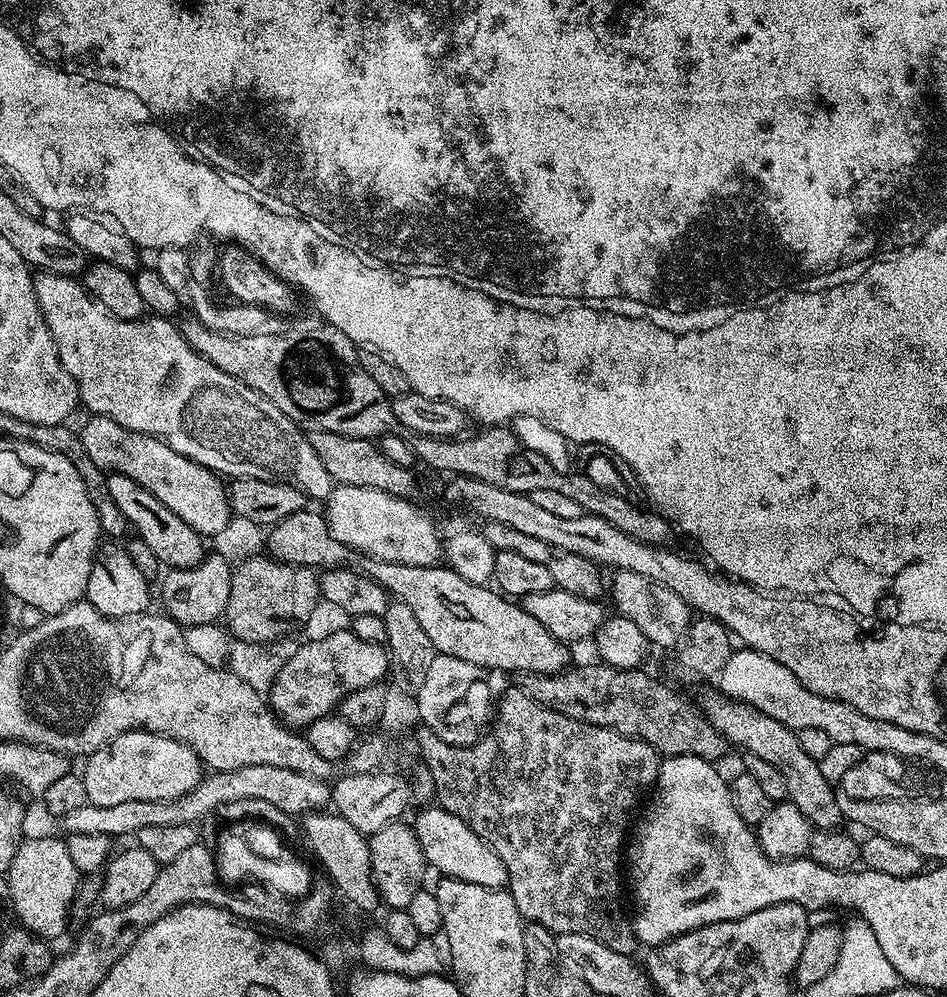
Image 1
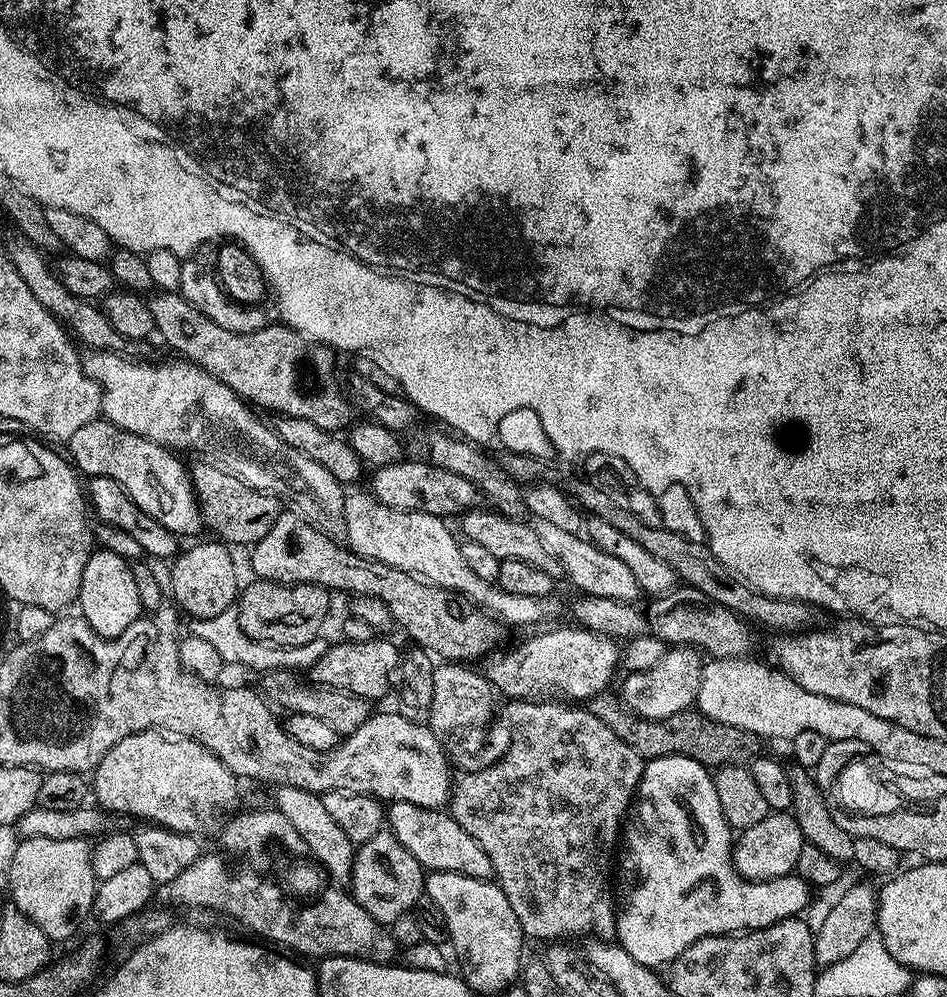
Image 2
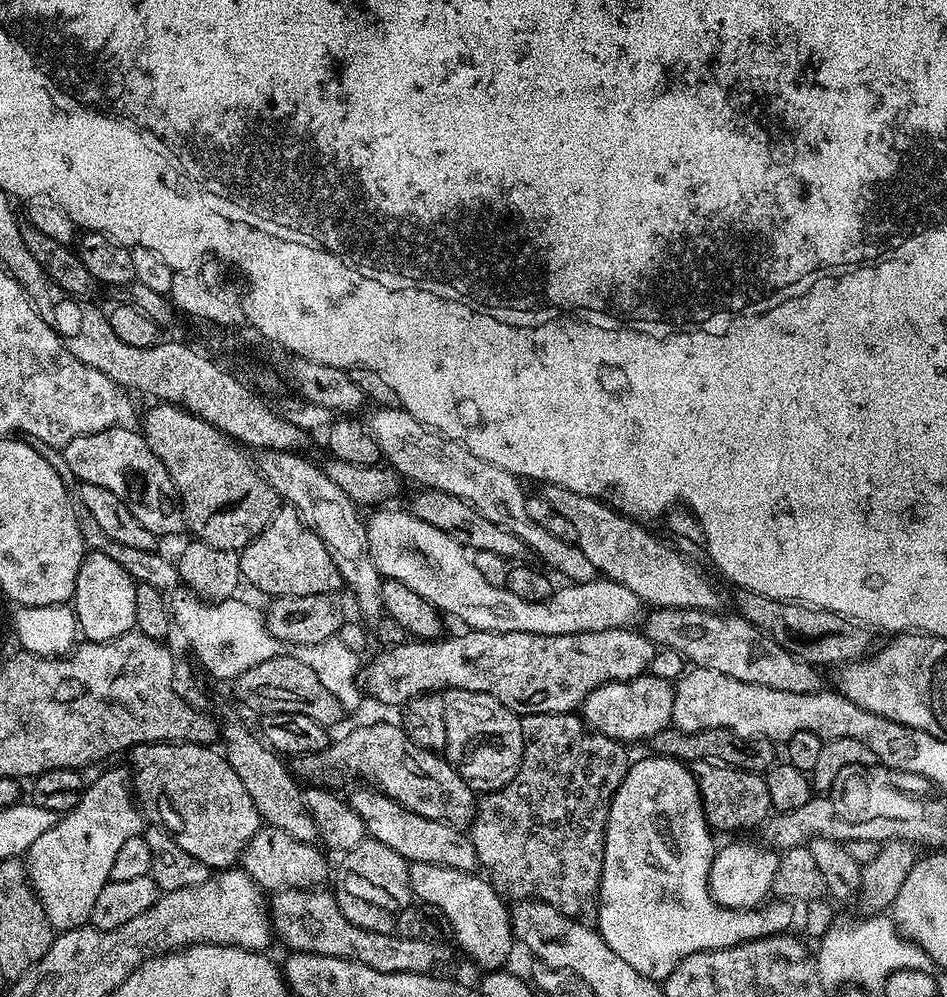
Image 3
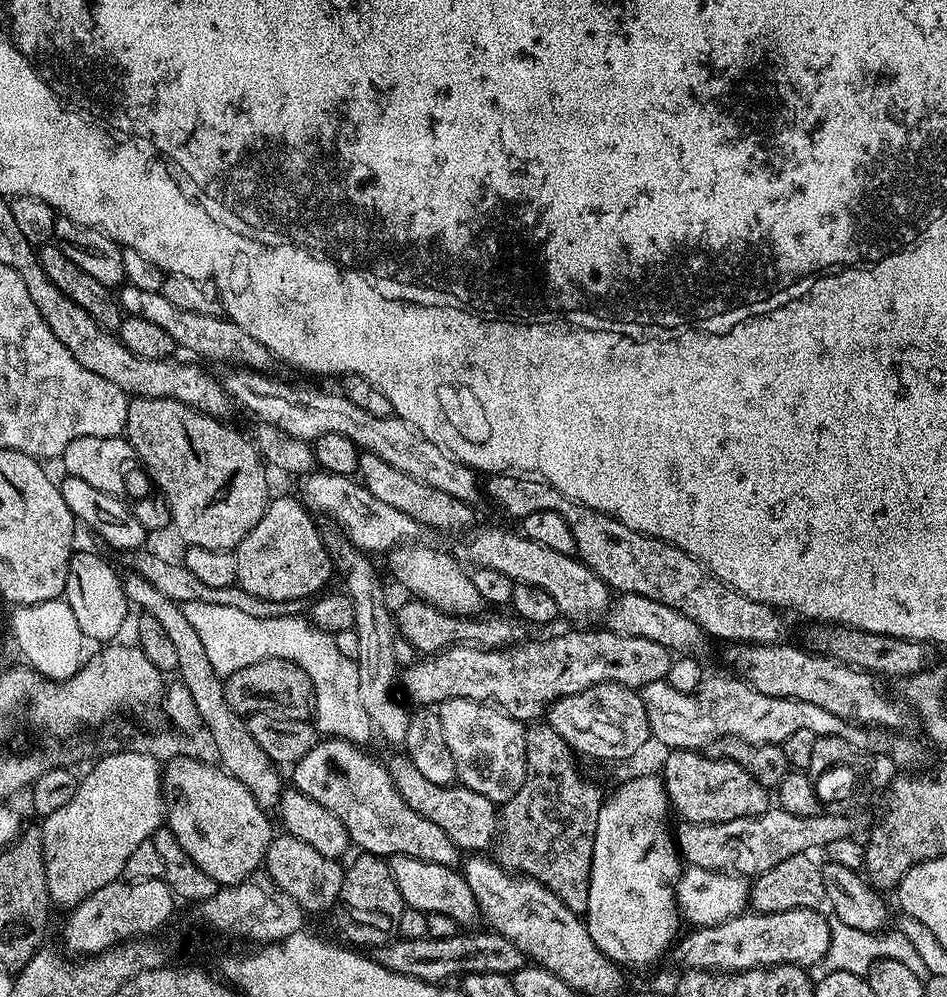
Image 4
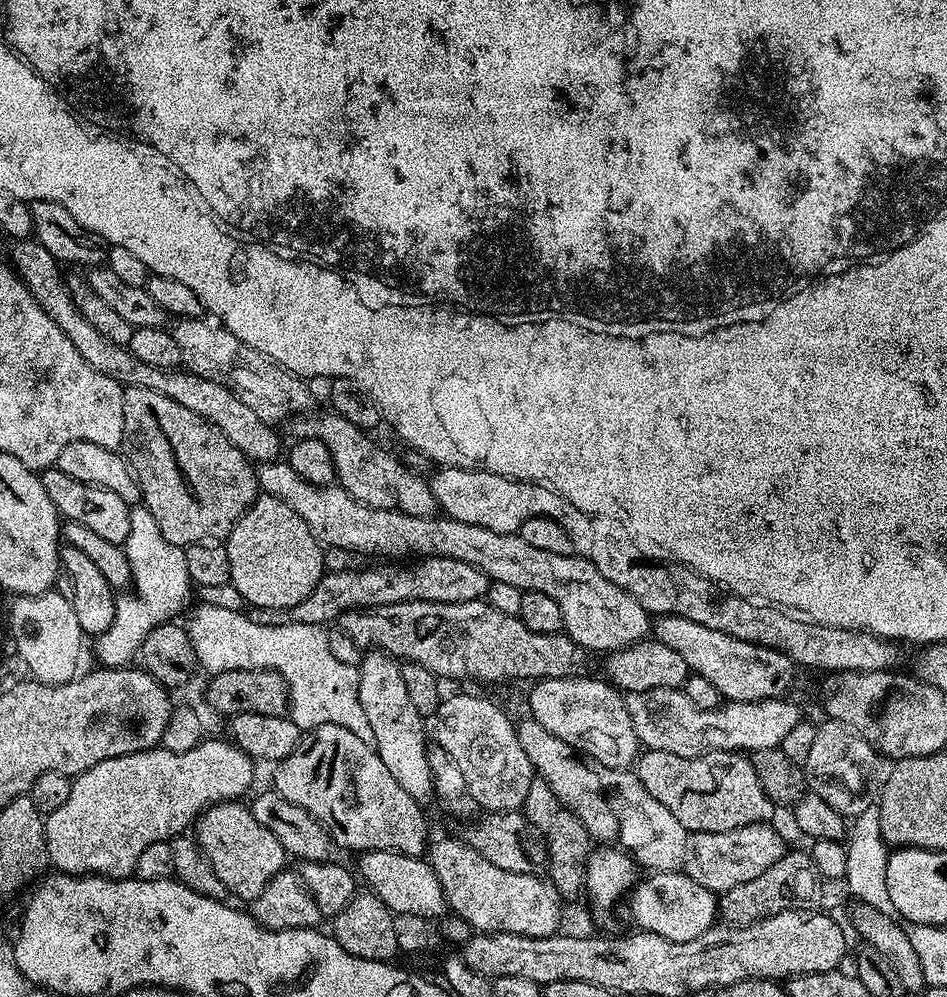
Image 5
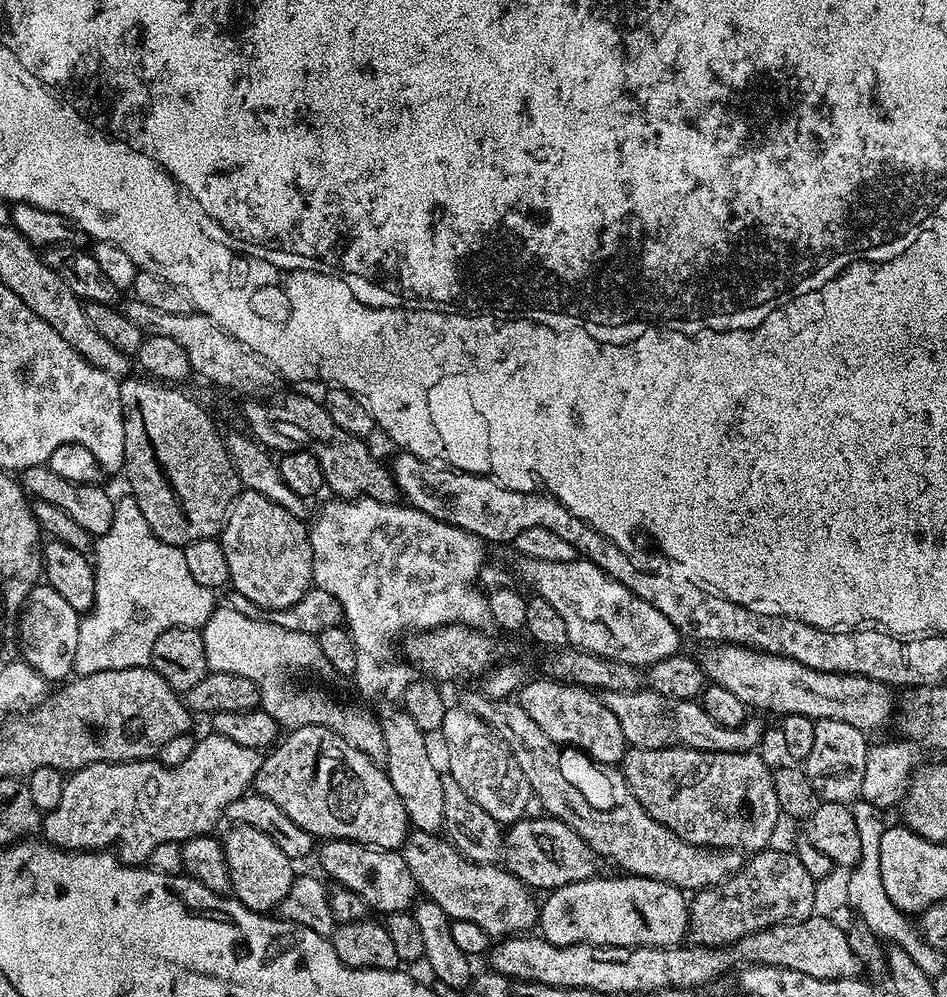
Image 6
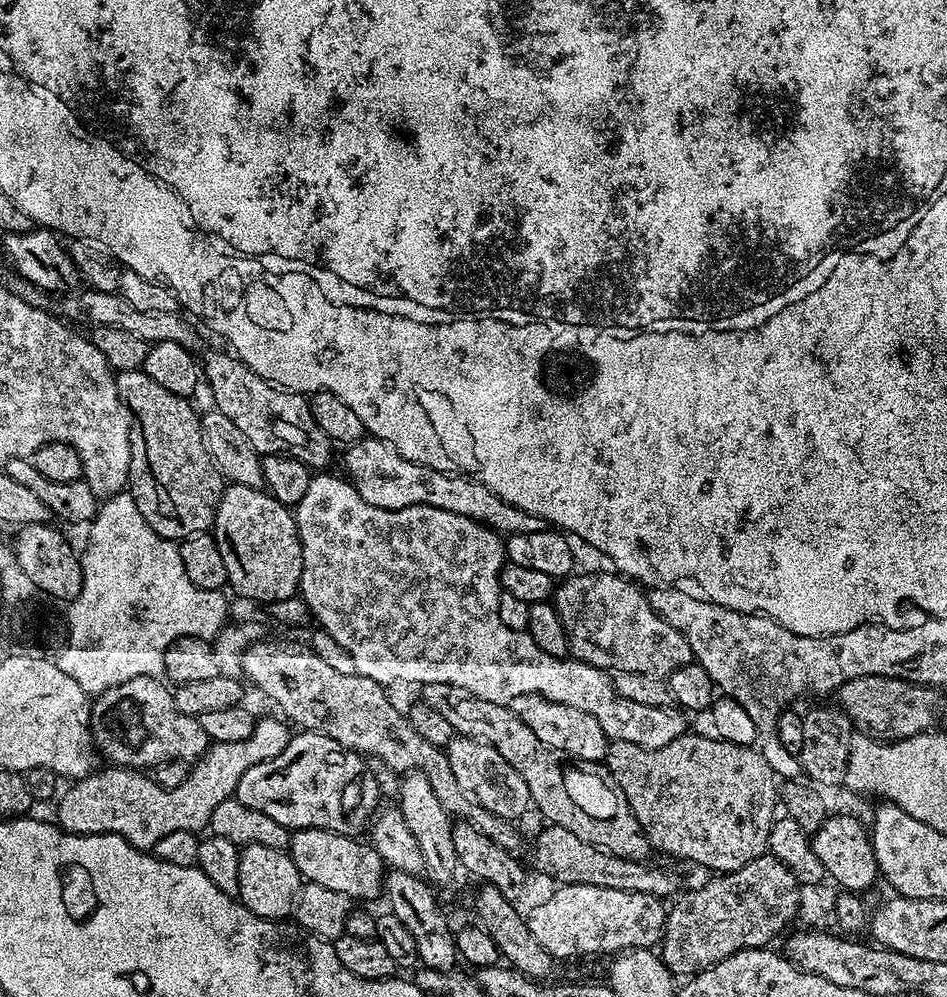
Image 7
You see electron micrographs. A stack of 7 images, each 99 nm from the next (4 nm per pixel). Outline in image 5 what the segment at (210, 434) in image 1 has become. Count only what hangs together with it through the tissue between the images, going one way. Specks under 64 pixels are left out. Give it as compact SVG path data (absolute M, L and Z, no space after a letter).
M365 651L358 665L360 670L358 698L362 702L362 710L366 710L370 730L374 730L371 743L382 758L386 770L390 770L394 782L398 782L398 786L402 786L402 790L406 790L410 798L424 802L427 801L427 796L433 795L428 751L426 743L424 744L426 720L410 703L406 686L402 686L400 666L401 661L391 652Z

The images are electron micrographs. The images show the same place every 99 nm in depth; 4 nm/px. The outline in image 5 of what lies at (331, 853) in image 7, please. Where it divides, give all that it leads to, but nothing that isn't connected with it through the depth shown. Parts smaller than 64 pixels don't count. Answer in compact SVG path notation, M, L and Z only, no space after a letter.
M365 852L359 857L358 876L393 914L418 914L436 918L445 911L444 891L427 859L403 856L401 852Z

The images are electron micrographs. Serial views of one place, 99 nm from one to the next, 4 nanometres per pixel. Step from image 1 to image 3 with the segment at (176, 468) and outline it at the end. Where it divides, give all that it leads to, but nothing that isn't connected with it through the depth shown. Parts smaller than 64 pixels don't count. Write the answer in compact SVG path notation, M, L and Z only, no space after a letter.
M113 426L94 434L82 434L71 440L62 449L63 467L68 467L80 484L102 486L121 494L127 494L132 487L136 487L137 494L144 501L131 505L134 518L138 518L138 522L142 522L142 526L146 526L146 530L150 530L157 538L164 538L182 528L182 509L174 495L172 479L166 466L162 466L154 450L150 450L144 441L143 435L137 429L135 432L132 428L120 427Z

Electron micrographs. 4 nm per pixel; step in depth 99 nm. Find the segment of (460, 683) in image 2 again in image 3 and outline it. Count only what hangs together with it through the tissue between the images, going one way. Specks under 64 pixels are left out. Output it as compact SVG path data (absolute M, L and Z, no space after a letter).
M450 688L443 693L442 699L446 710L446 746L443 755L448 763L472 787L473 793L497 792L502 786L509 784L518 774L520 763L524 757L524 735L520 725L521 717L506 706L502 706L502 702L498 702L485 692Z

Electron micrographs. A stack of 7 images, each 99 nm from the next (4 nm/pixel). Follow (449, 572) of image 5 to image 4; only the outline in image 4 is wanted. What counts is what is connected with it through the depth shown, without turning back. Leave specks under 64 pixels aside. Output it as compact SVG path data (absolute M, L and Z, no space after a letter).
M133 550L123 553L125 569L137 572L150 586L154 586L161 594L166 594L166 598L183 605L186 602L214 602L218 606L234 606L234 610L242 610L246 614L251 614L254 618L286 618L287 616L298 616L305 611L306 604L302 600L283 600L274 602L273 600L263 600L246 590L242 590L236 584L230 586L206 586L206 582L198 579L191 570L183 564L172 560L167 560L164 556L159 556L156 552L149 550Z

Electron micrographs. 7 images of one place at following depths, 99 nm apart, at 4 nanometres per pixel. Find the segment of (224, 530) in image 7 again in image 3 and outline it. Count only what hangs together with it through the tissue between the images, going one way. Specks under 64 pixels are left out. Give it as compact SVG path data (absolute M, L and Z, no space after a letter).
M291 506L277 507L272 521L241 548L238 555L241 577L247 583L249 580L258 591L265 592L268 598L306 594L327 596L342 584L332 553L322 538L305 525L299 510Z

